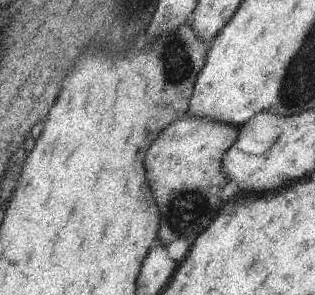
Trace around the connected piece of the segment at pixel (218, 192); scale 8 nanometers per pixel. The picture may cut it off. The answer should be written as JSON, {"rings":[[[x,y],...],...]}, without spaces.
{"rings":[[[187,113],[169,124],[149,146],[144,168],[160,213],[156,242],[166,247],[173,240],[183,238],[191,245],[218,216],[230,188],[221,160],[237,139],[238,130],[235,126]]]}

